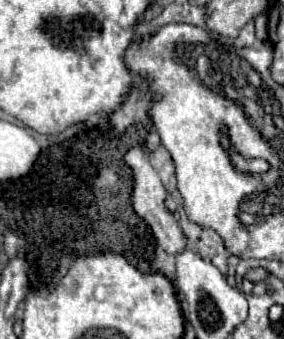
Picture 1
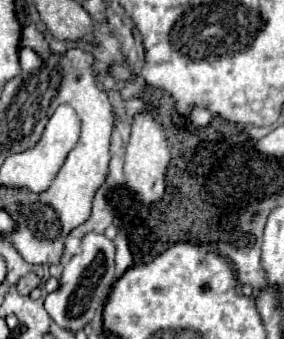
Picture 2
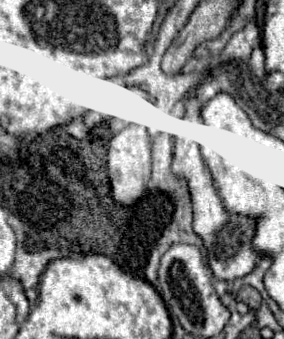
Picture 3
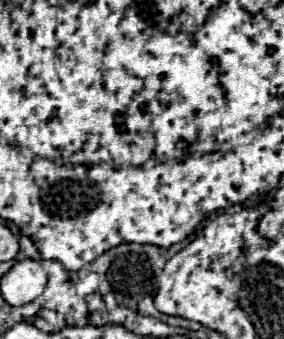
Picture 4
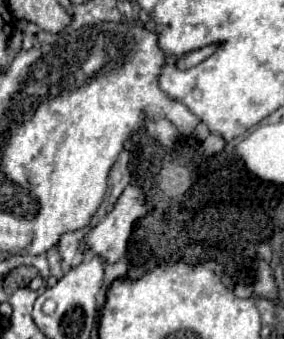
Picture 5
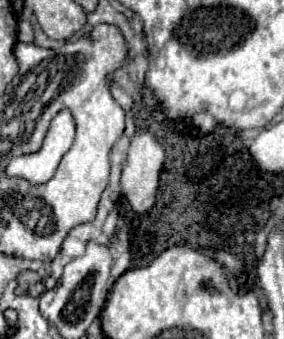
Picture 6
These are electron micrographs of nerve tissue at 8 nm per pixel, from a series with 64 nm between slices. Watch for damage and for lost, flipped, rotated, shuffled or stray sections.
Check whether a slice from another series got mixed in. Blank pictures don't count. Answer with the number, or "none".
4

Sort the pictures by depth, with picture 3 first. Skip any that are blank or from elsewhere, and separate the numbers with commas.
3, 2, 6, 1, 5

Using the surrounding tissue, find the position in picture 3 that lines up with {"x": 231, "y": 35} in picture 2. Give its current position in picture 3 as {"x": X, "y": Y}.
{"x": 56, "y": 26}

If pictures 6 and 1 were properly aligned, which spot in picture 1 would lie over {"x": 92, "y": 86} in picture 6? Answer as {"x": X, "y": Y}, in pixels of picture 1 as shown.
{"x": 191, "y": 86}

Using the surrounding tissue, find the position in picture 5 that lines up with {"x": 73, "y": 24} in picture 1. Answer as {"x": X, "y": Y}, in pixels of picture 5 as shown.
{"x": 210, "y": 24}

